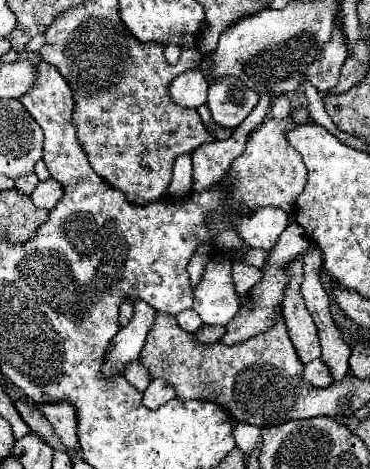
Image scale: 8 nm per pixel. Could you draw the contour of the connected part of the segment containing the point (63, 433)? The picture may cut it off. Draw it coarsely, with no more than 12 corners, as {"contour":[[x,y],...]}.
{"contour":[[70,402],[40,404],[60,440],[78,452],[76,410]]}

